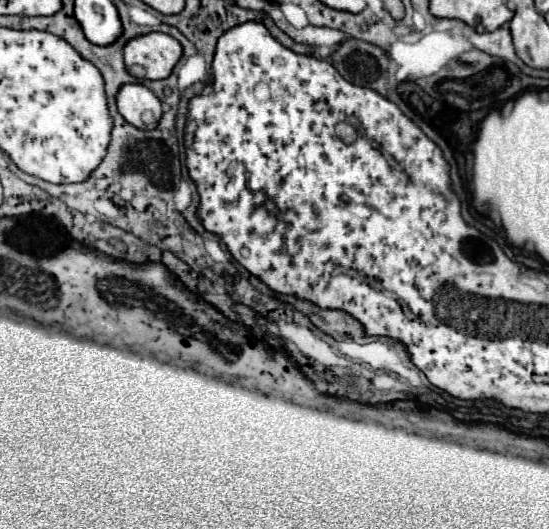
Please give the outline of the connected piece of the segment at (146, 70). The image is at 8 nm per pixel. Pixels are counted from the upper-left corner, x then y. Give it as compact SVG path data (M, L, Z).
M163 32L133 38L125 46L125 66L135 78L169 78L183 54L181 44Z

